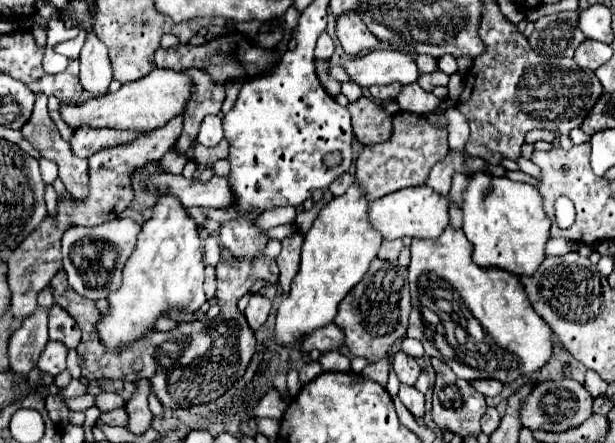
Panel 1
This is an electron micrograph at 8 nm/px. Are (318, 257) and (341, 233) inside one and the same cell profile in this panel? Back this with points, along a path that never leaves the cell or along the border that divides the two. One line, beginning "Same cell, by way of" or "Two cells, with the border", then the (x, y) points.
Same cell, by way of (327, 243)

